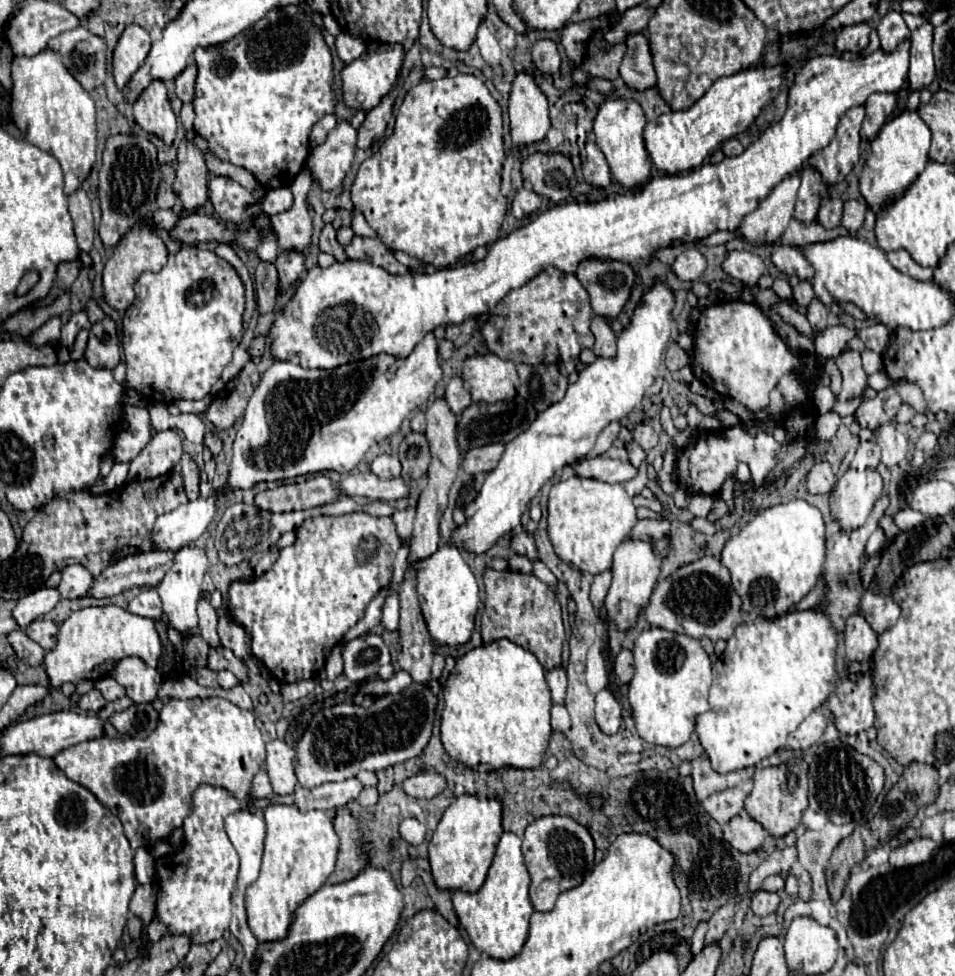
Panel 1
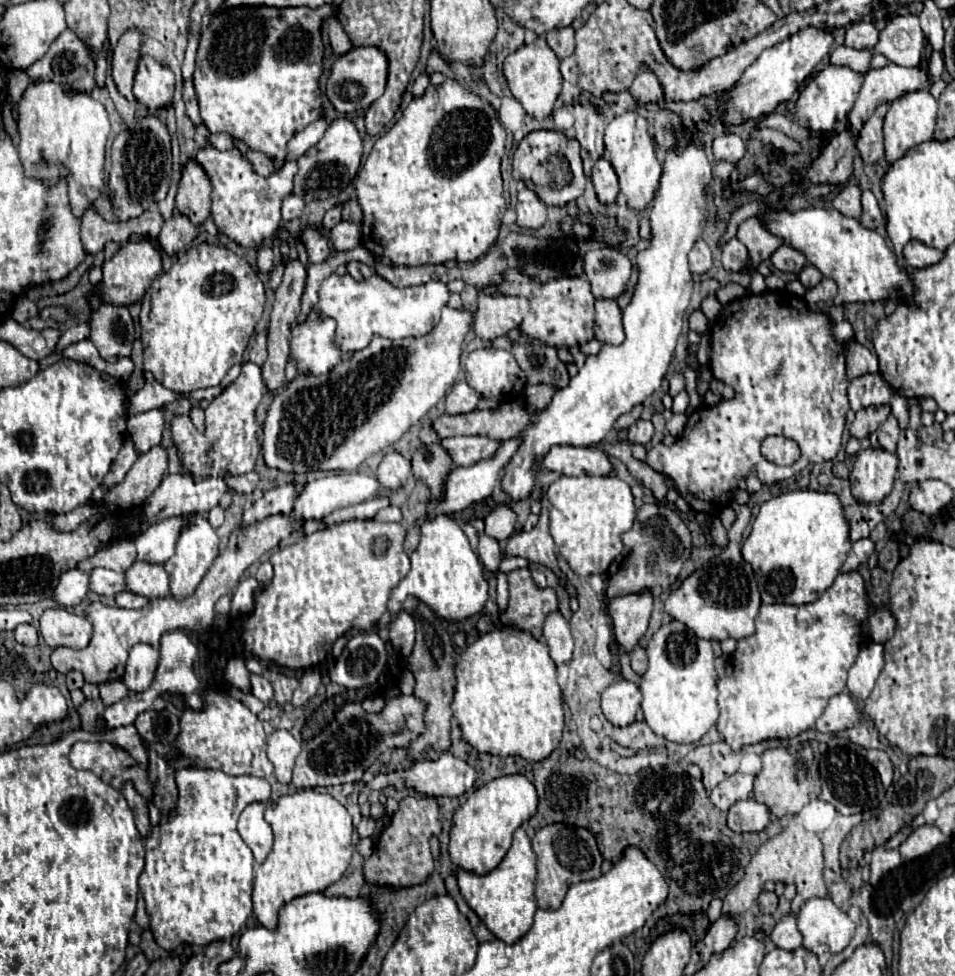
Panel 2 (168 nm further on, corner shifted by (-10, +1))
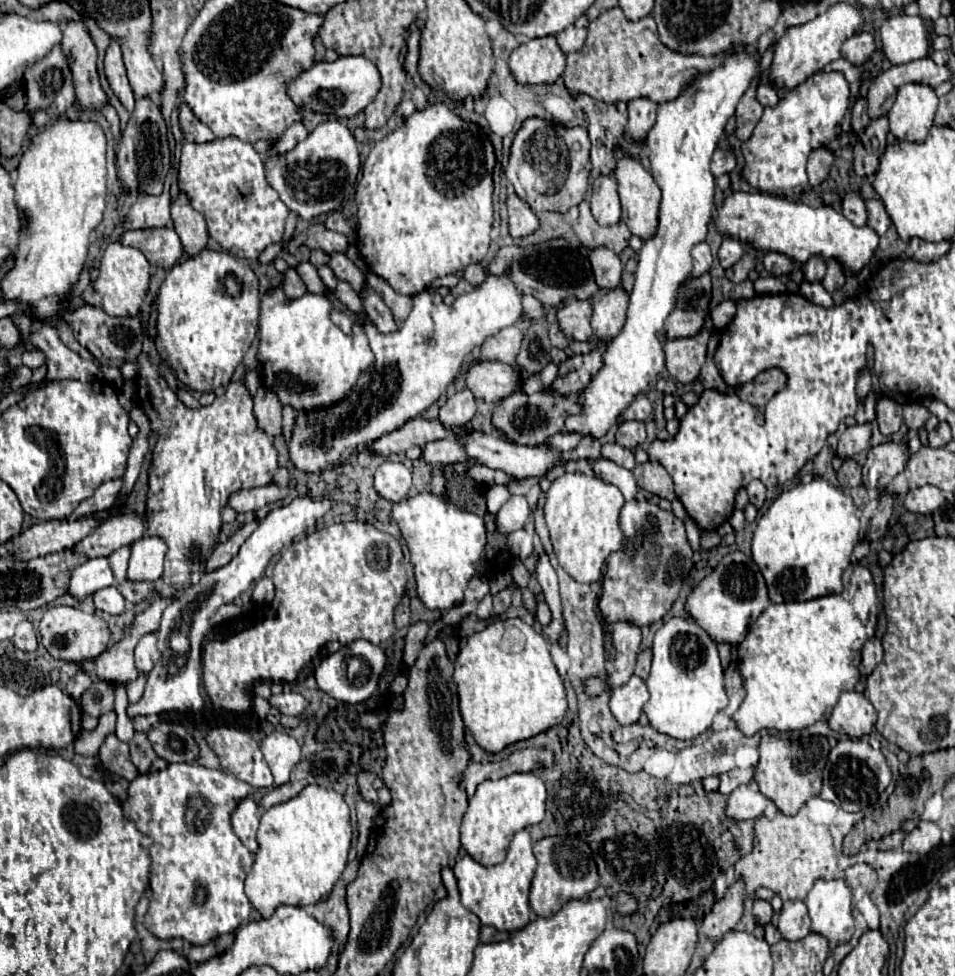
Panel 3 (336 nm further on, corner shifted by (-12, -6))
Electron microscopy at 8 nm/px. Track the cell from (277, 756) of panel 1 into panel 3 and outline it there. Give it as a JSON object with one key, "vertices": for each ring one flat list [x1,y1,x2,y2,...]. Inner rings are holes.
{"vertices":[[282,731,268,733,260,743,262,755,274,775,276,785,288,783,292,767,300,761,300,745,294,737]]}

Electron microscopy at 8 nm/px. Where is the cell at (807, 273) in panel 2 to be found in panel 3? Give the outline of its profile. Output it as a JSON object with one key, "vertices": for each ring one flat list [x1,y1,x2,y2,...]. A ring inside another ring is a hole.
{"vertices":[[814,255,802,265,802,271,804,271,806,281,822,281,826,273,826,261,820,255]]}

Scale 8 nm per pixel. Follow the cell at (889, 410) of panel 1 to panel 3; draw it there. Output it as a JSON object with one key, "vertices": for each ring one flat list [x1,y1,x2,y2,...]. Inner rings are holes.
{"vertices":[[870,423,846,427,846,431,840,435,836,455,842,457,842,459,850,459,852,455,866,449,868,443,870,443,870,429,872,429]]}

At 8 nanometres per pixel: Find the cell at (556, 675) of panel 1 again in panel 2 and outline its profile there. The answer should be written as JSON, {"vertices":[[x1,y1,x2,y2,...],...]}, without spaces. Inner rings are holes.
{"vertices":[[554,612,546,618,544,640,550,648,550,656,556,666,566,666,572,660,572,634,570,626,560,612]]}

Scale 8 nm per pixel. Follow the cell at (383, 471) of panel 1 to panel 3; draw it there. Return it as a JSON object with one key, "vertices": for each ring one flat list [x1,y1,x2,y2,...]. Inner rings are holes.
{"vertices":[[386,461,378,467,374,475,374,489,386,501,400,503,402,499,406,499,410,487,412,487,412,475,402,463]]}

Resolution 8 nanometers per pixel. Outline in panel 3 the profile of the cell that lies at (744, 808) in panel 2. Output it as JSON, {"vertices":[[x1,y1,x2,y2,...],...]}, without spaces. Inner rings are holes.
{"vertices":[[754,783,740,785,728,795,726,815,730,819,756,819,756,815,764,813,766,803,768,799,760,793]]}

